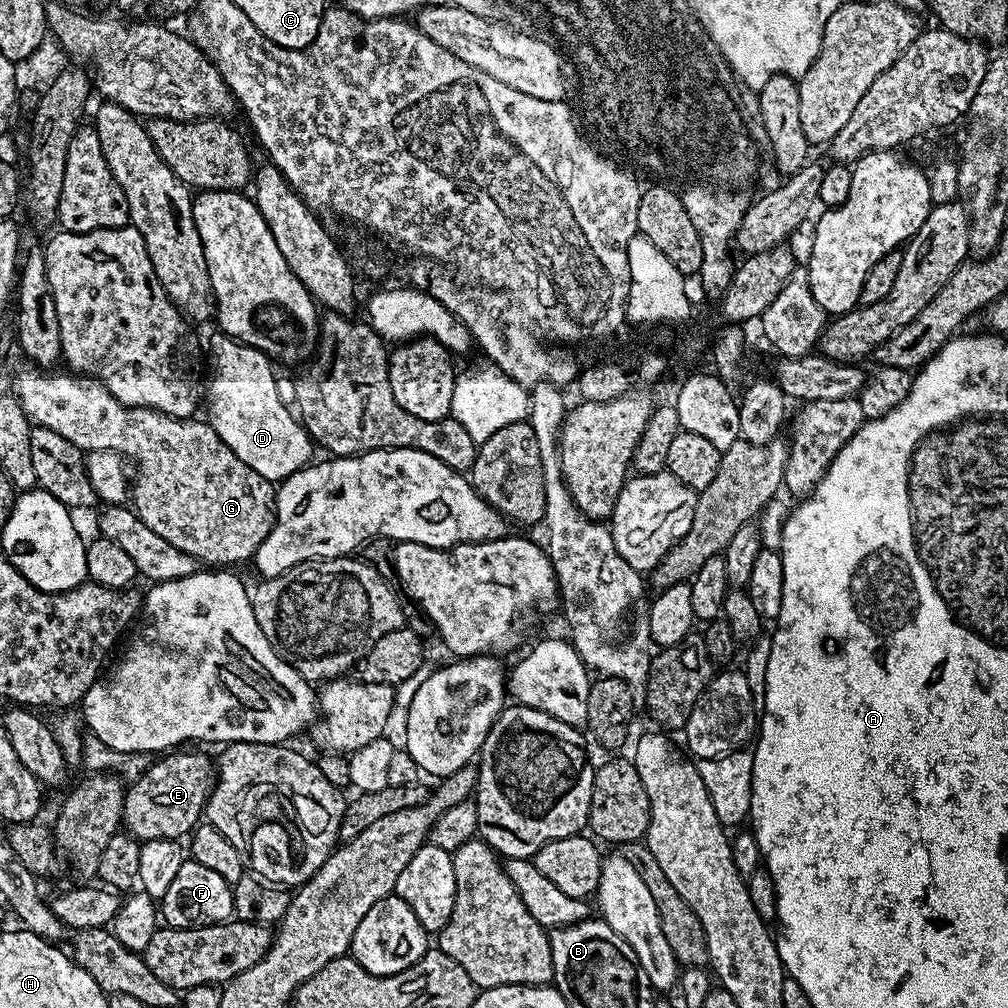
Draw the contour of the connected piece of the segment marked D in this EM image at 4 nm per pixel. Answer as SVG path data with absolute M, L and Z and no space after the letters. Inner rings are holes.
M216 334L212 340L212 377L206 380L206 408L208 404L207 419L218 438L222 438L222 442L226 442L226 446L230 446L230 450L234 450L234 454L238 454L238 458L250 466L250 470L258 470L262 478L279 482L308 467L313 459L314 441L294 415L293 409L278 396L278 376L276 372L272 373L272 368L273 361L269 360L266 353L233 340L230 336Z

